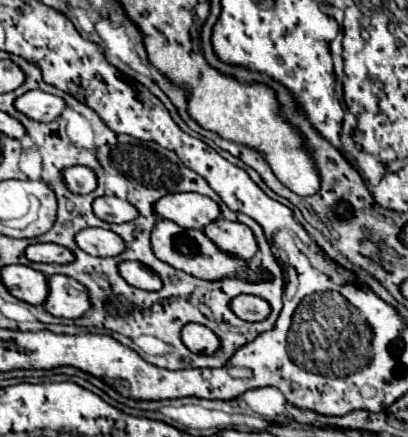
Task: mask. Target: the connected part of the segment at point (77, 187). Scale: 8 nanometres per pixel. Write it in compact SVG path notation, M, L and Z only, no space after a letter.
M72 166L72 168L66 168L62 174L64 174L68 188L74 194L88 194L88 192L96 190L96 186L98 186L96 172L86 166Z

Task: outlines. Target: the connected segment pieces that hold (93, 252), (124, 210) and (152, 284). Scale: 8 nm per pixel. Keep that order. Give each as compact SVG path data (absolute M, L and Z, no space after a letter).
M84 228L76 234L76 244L90 256L118 256L126 248L122 238L112 230L104 228Z
M118 196L96 198L92 208L94 208L94 214L104 222L122 224L122 222L130 222L138 216L138 210L128 200L122 200Z
M120 262L118 268L122 278L130 286L150 290L150 292L162 290L162 280L158 278L158 274L154 274L154 270L150 270L148 266L142 266L142 262Z

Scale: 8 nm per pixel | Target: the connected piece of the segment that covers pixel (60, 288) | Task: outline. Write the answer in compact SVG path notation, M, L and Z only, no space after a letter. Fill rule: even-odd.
M50 276L48 278L50 294L46 298L46 310L60 318L82 318L90 310L90 296L86 294L86 286L70 276Z

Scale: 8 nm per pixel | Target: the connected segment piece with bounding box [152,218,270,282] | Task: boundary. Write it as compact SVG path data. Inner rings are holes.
M158 218L152 230L152 250L160 260L168 262L170 266L208 282L218 282L222 278L238 278L238 276L246 278L246 282L266 282L266 278L270 278L270 272L266 272L260 266L254 266L250 260L242 262L242 258L230 258L230 254L218 250L218 246L214 246L214 242L210 242L210 238L202 234L202 230L186 230L176 222L166 222L164 218Z

